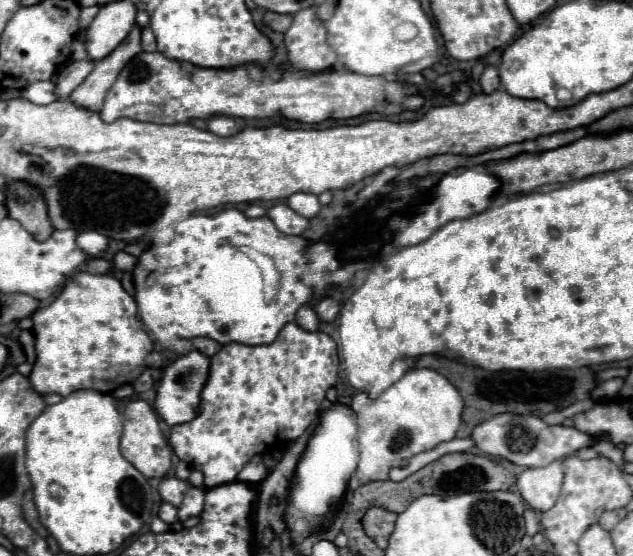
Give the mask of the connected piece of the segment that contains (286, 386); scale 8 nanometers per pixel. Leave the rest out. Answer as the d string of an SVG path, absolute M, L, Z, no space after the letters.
M288 323L270 345L242 345L228 343L210 357L208 381L200 393L200 411L188 421L172 427L170 445L178 459L192 465L192 469L204 475L204 487L218 487L236 479L238 471L250 463L256 455L268 453L278 443L296 441L308 425L318 417L320 403L330 387L338 383L338 353L336 343L322 331L304 331L296 323Z

